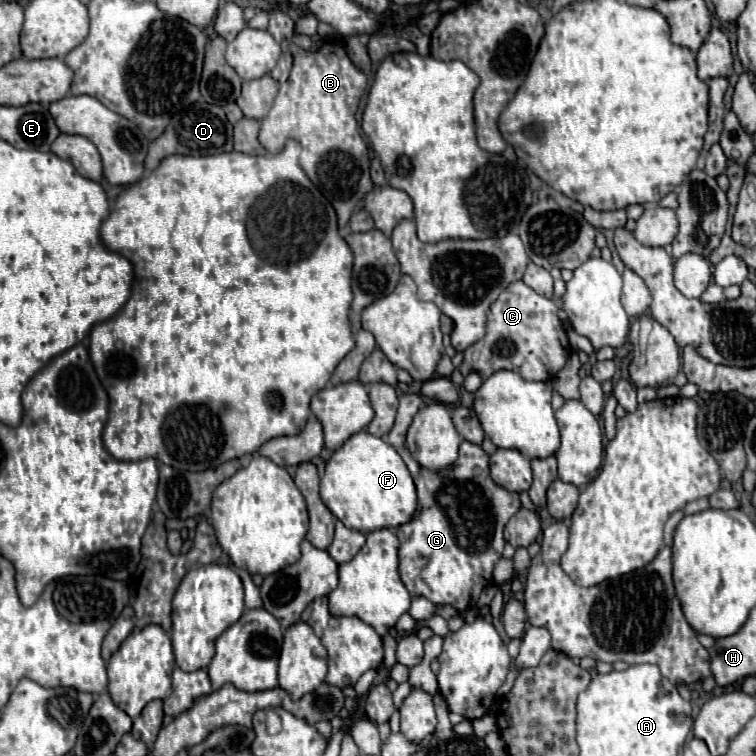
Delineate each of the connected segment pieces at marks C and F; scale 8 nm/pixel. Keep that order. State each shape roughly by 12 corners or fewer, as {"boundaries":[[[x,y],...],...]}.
{"boundaries":[[[522,281],[486,313],[462,375],[550,381],[570,343],[558,305]],[[368,431],[326,463],[324,505],[360,533],[408,523],[416,489]]]}

